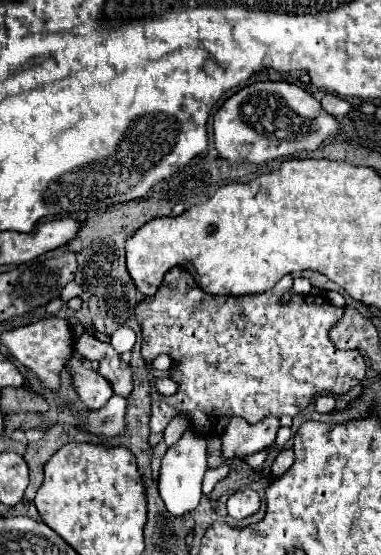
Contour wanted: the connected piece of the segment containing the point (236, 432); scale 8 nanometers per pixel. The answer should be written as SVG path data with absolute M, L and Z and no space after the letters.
M265 416L257 424L247 424L241 418L233 418L221 436L225 458L243 458L255 454L273 444L279 430L279 420Z

